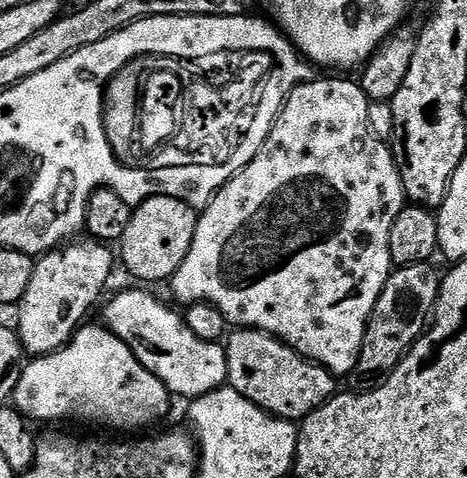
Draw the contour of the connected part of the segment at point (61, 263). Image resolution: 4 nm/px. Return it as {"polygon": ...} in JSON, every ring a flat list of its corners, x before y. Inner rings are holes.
{"polygon":[[74,241,69,245,59,246,57,251,49,251,34,264,34,272,32,273,32,281,28,285,28,293,24,293,22,302,17,304,16,307,16,312,18,311,16,330,26,347,27,356,51,355,53,351,59,351,66,346,73,339,75,331,83,326,85,319,82,318,93,309,94,302,98,298,100,298,99,300,103,298,102,290,105,289,106,282,109,281,110,274,114,271,114,263,116,267,115,252,113,255,110,252,113,250,107,244,97,241,78,242,82,241]]}

